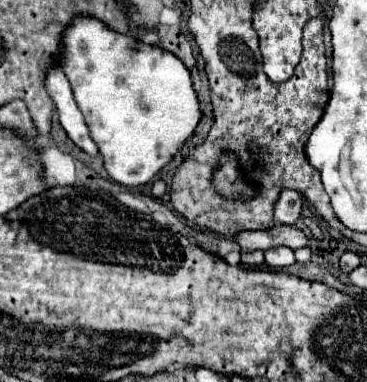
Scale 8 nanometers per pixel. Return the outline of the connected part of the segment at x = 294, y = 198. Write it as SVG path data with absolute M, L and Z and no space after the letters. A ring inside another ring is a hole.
M285 189L281 193L281 197L279 197L279 201L275 203L275 219L277 219L277 223L295 225L299 221L301 207L303 207L301 195L297 191Z

